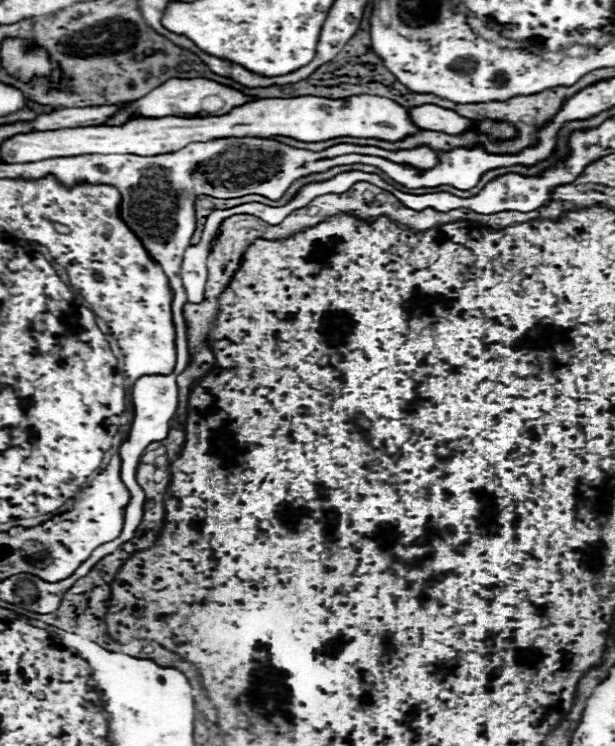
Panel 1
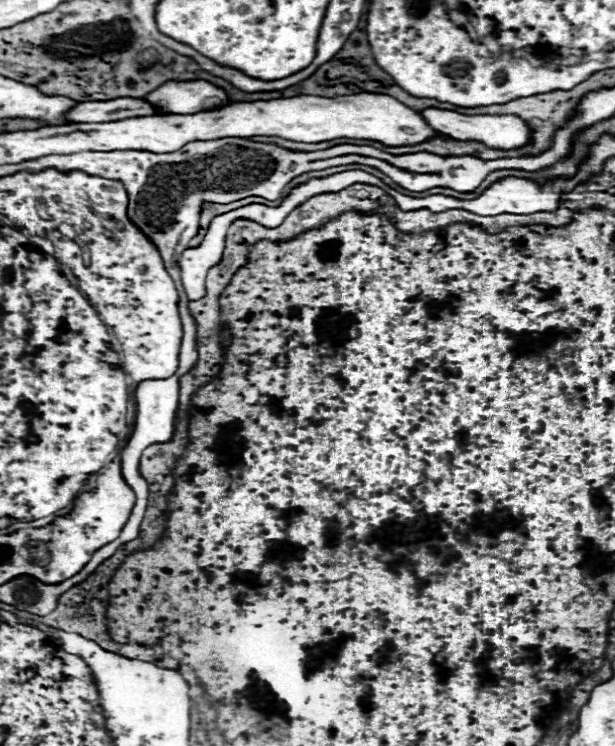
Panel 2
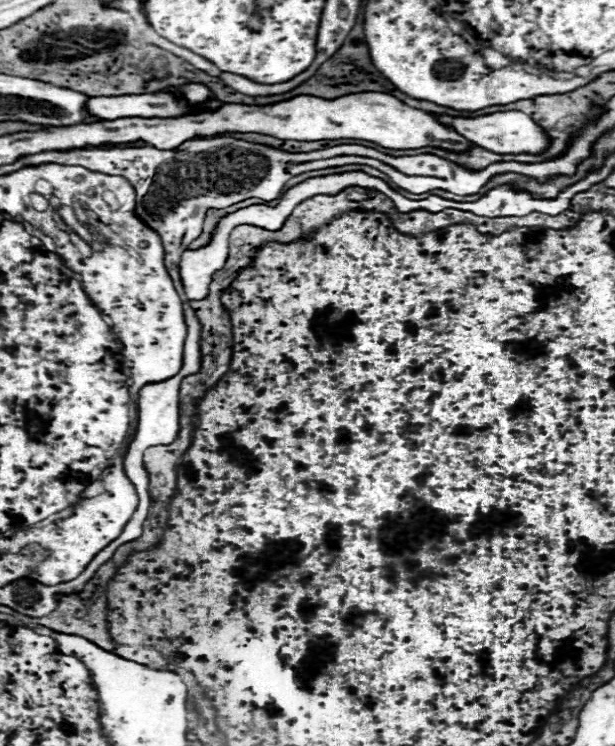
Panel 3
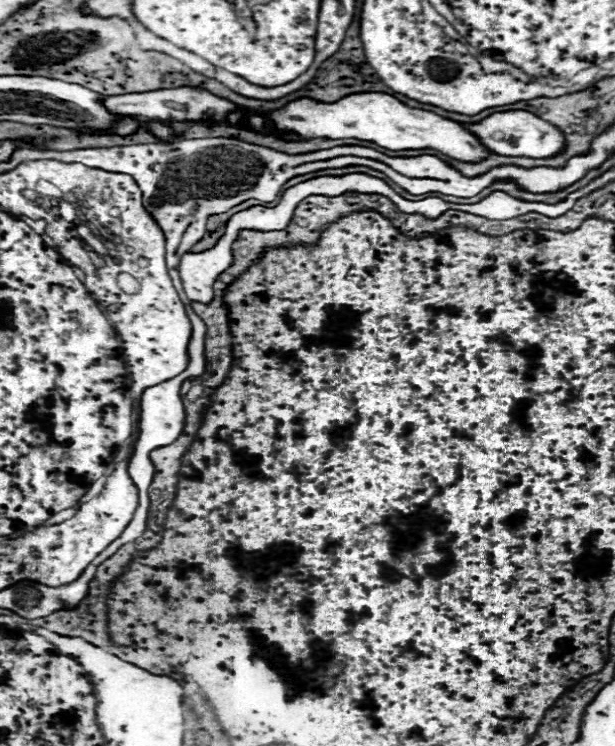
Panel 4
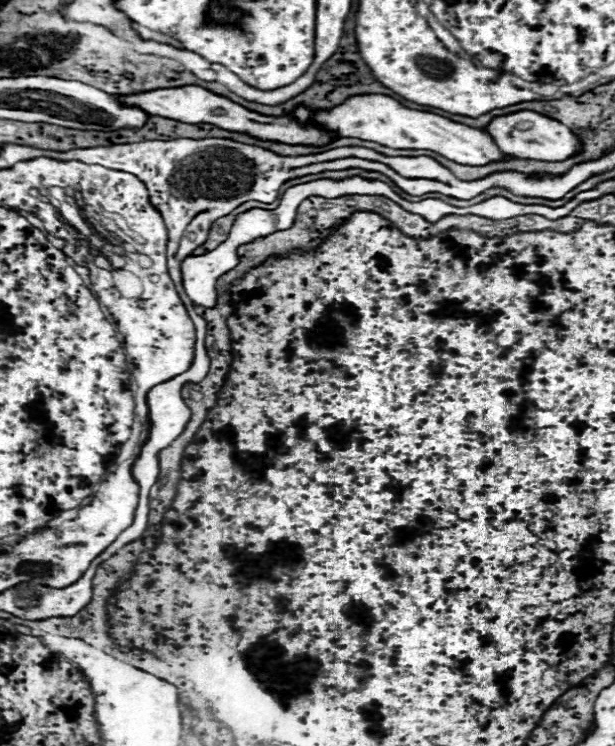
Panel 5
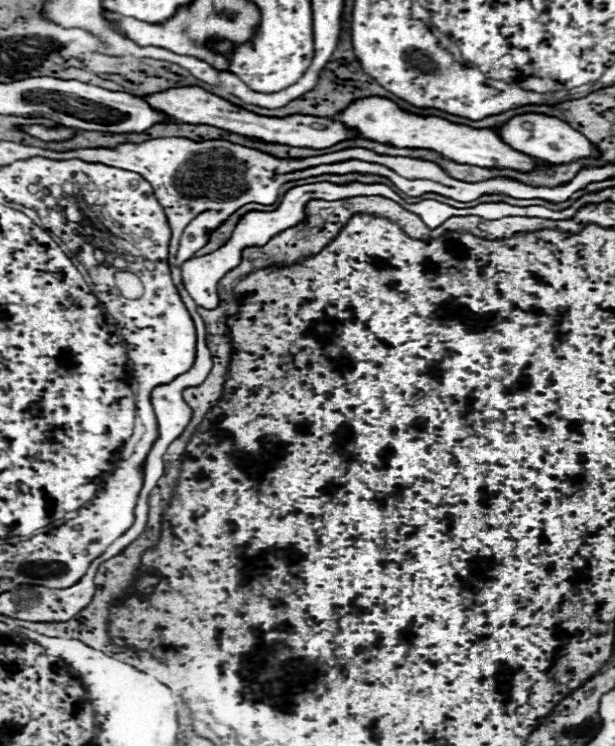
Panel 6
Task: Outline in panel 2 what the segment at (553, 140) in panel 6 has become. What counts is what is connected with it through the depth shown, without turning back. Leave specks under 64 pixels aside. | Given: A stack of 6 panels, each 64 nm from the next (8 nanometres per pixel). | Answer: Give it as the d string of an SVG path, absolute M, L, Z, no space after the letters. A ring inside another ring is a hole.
M426 108L422 110L422 116L426 118L426 122L436 128L438 132L452 136L456 140L474 140L474 142L482 142L488 148L494 150L512 150L512 148L522 148L526 146L532 136L530 136L530 126L526 124L526 120L518 118L518 116L464 116L458 112L450 112L450 110L436 110L436 108Z

